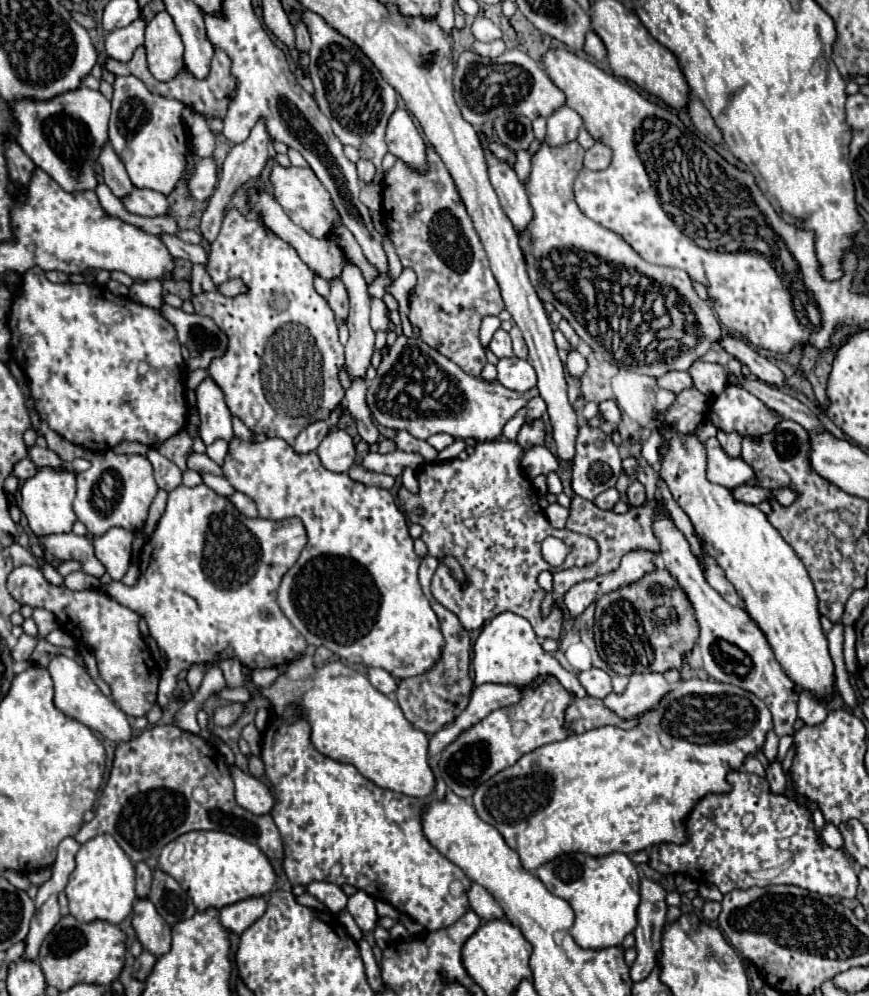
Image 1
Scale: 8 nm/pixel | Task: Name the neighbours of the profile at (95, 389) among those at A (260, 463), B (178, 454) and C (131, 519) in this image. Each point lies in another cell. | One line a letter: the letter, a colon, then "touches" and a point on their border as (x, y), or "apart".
A: apart
B: touches (172, 436)
C: touches (102, 451)

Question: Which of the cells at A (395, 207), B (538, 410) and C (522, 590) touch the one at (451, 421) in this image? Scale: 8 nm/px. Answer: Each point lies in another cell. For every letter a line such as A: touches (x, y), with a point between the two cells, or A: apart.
A: touches (447, 357)
B: touches (529, 399)
C: touches (487, 440)

